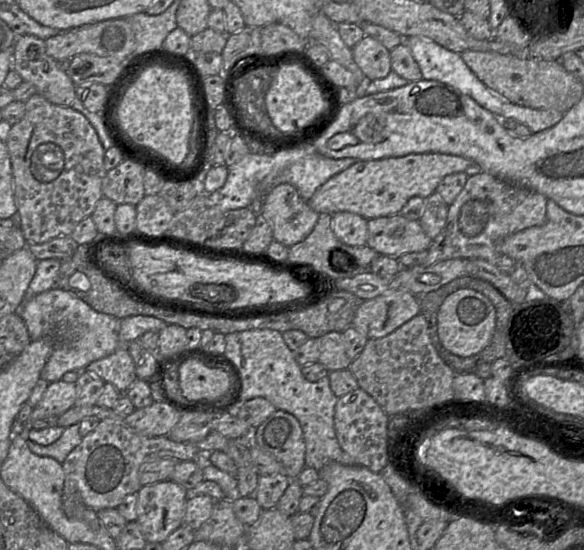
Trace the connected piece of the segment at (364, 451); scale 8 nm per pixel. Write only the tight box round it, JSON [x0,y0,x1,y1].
[334,387,392,473]

